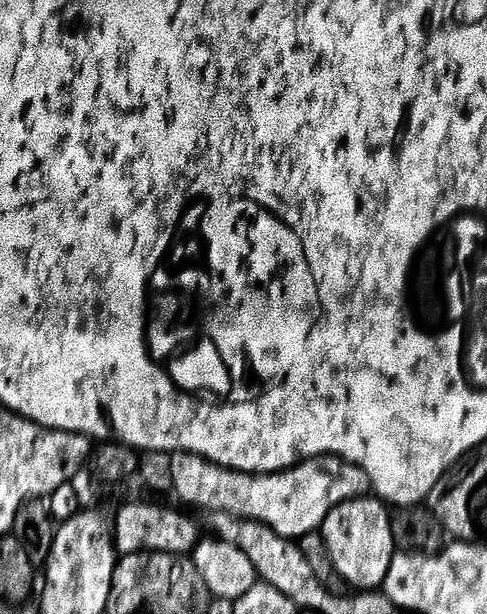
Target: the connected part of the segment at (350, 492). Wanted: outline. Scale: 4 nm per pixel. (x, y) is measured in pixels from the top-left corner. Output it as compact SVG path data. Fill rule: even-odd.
M177 453L171 461L171 481L174 496L178 495L183 502L190 503L193 507L202 507L205 513L222 511L228 515L238 515L241 519L254 519L275 529L277 535L294 541L300 541L307 533L318 530L325 522L327 513L331 513L331 509L335 509L340 503L368 496L371 491L369 478L367 473L363 473L363 469L336 457L306 459L297 466L290 467L288 471L278 471L275 475L245 475L242 471L232 471L208 463L198 455Z

